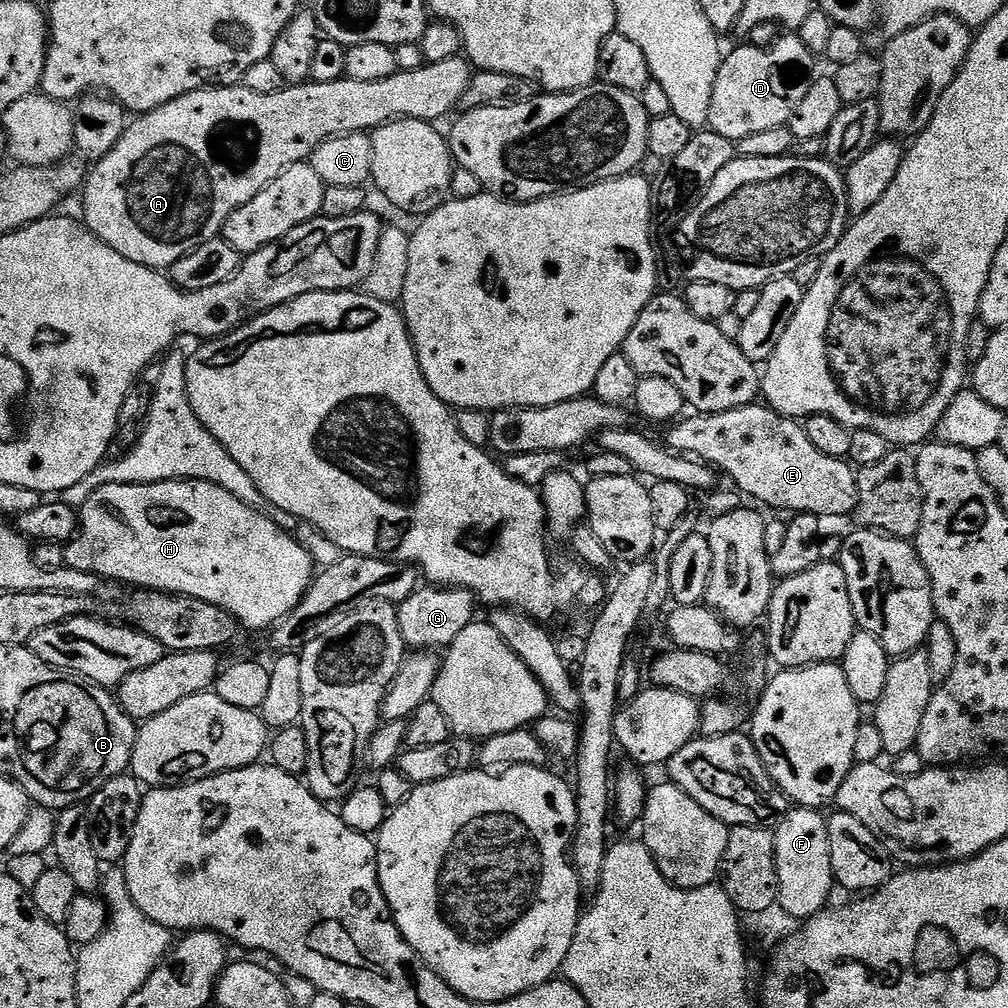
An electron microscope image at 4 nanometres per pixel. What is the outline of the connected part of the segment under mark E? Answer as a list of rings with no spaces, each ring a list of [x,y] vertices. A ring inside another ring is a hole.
[[[760,402],[725,412],[688,415],[667,429],[668,447],[681,456],[703,460],[717,473],[725,472],[745,497],[757,500],[757,505],[825,518],[855,513],[857,469],[847,459],[830,458],[816,449],[799,419],[782,416]]]

